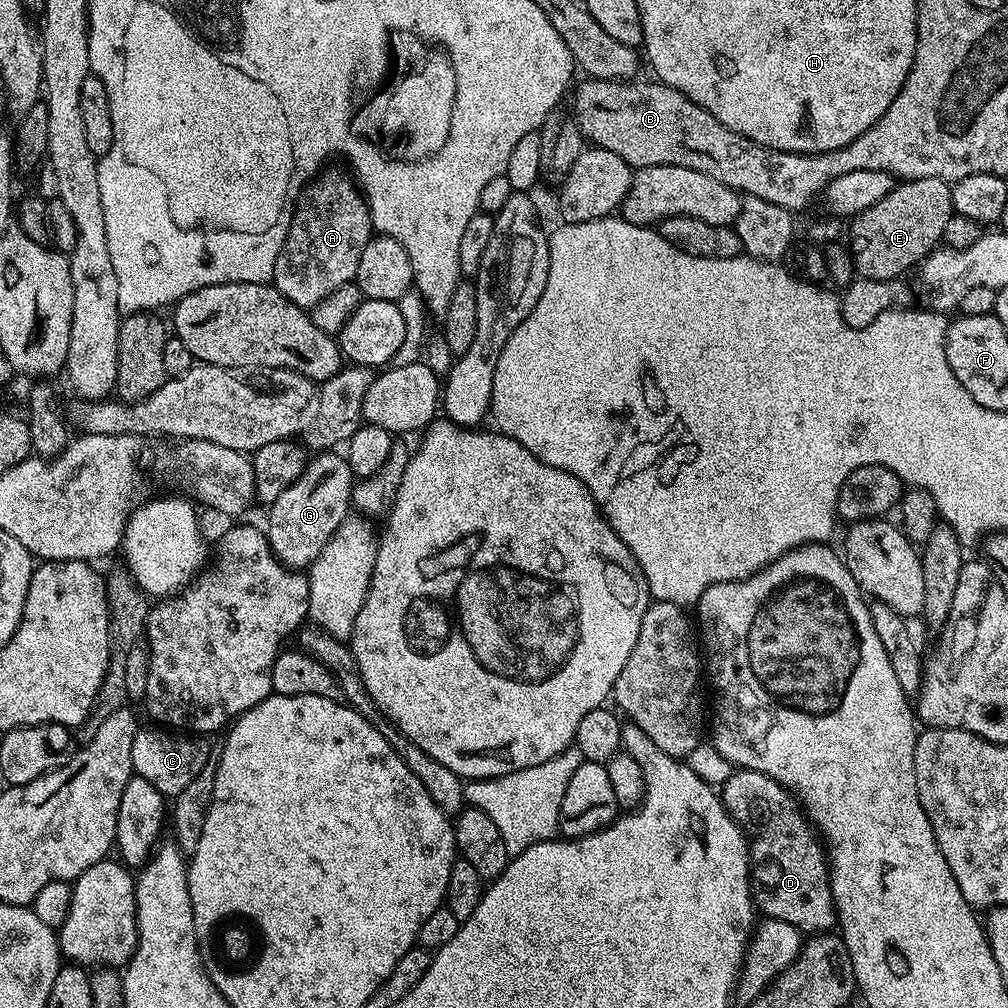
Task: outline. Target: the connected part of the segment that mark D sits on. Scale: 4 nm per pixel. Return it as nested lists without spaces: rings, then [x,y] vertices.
[[[742,768],[733,771],[731,778],[722,785],[722,799],[728,815],[743,828],[744,835],[750,841],[752,894],[757,909],[767,919],[790,922],[790,926],[800,929],[804,934],[824,934],[835,929],[838,924],[836,899],[832,896],[832,877],[826,848],[818,839],[807,815],[798,807],[795,795],[774,778]]]

